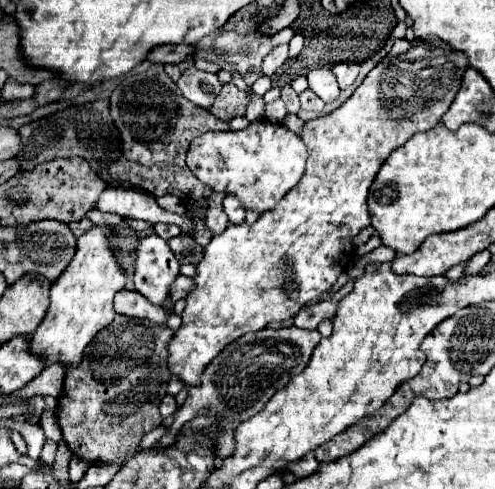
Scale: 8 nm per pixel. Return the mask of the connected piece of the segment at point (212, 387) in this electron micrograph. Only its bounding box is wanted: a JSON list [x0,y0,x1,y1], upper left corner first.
[157,327,321,457]

